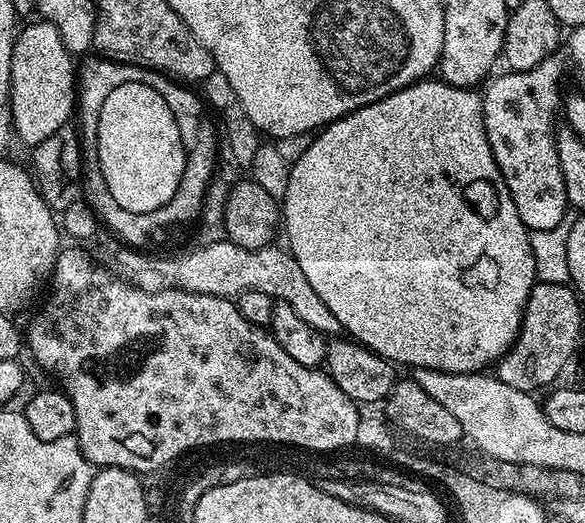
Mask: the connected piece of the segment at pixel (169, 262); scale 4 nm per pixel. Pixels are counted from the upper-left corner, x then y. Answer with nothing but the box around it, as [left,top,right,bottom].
[117,241,342,337]

